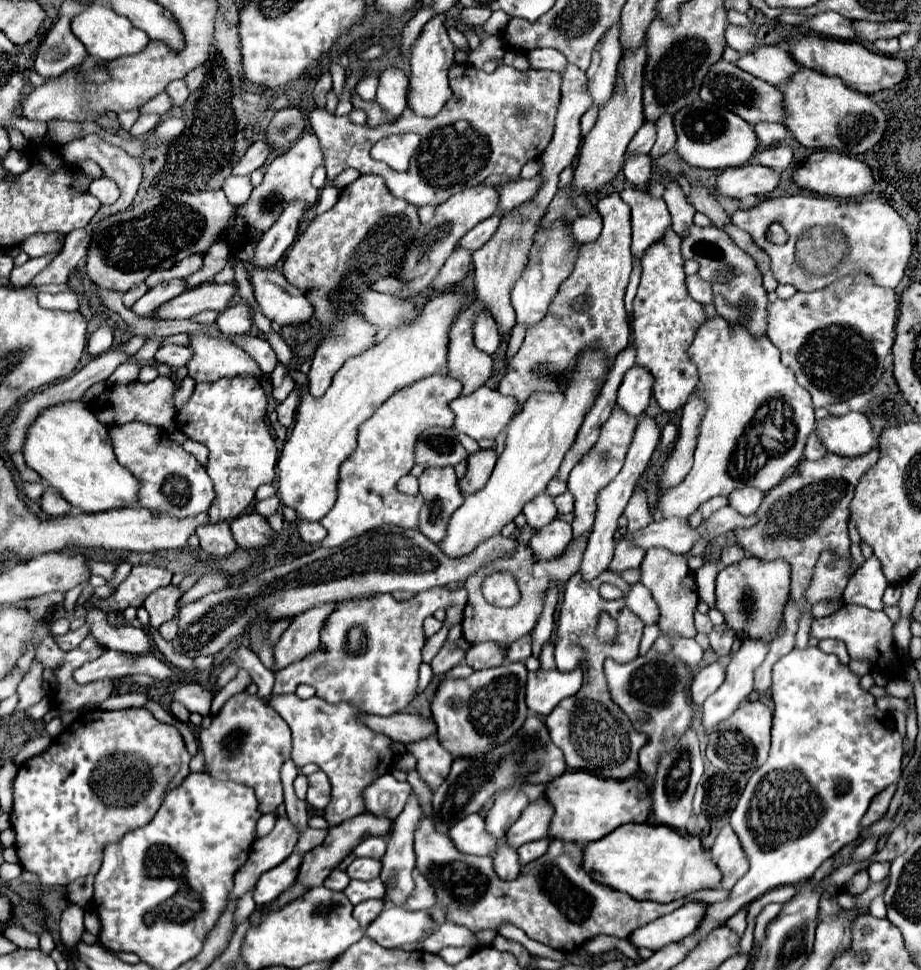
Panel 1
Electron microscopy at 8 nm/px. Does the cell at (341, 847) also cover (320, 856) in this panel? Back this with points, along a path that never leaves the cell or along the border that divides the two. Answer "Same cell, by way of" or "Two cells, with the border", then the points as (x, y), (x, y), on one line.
Same cell, by way of (331, 854)

